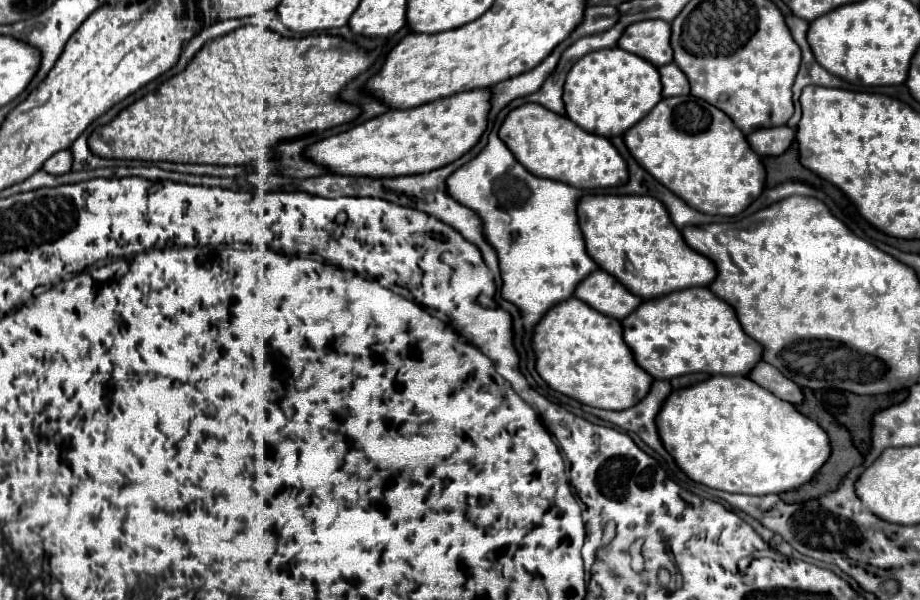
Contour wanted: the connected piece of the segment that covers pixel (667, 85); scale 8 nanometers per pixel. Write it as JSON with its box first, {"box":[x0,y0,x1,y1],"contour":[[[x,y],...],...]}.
{"box":[659,63,689,97],"contour":[[[675,63],[659,67],[659,73],[661,73],[661,83],[663,83],[663,97],[689,95],[689,81]]]}

